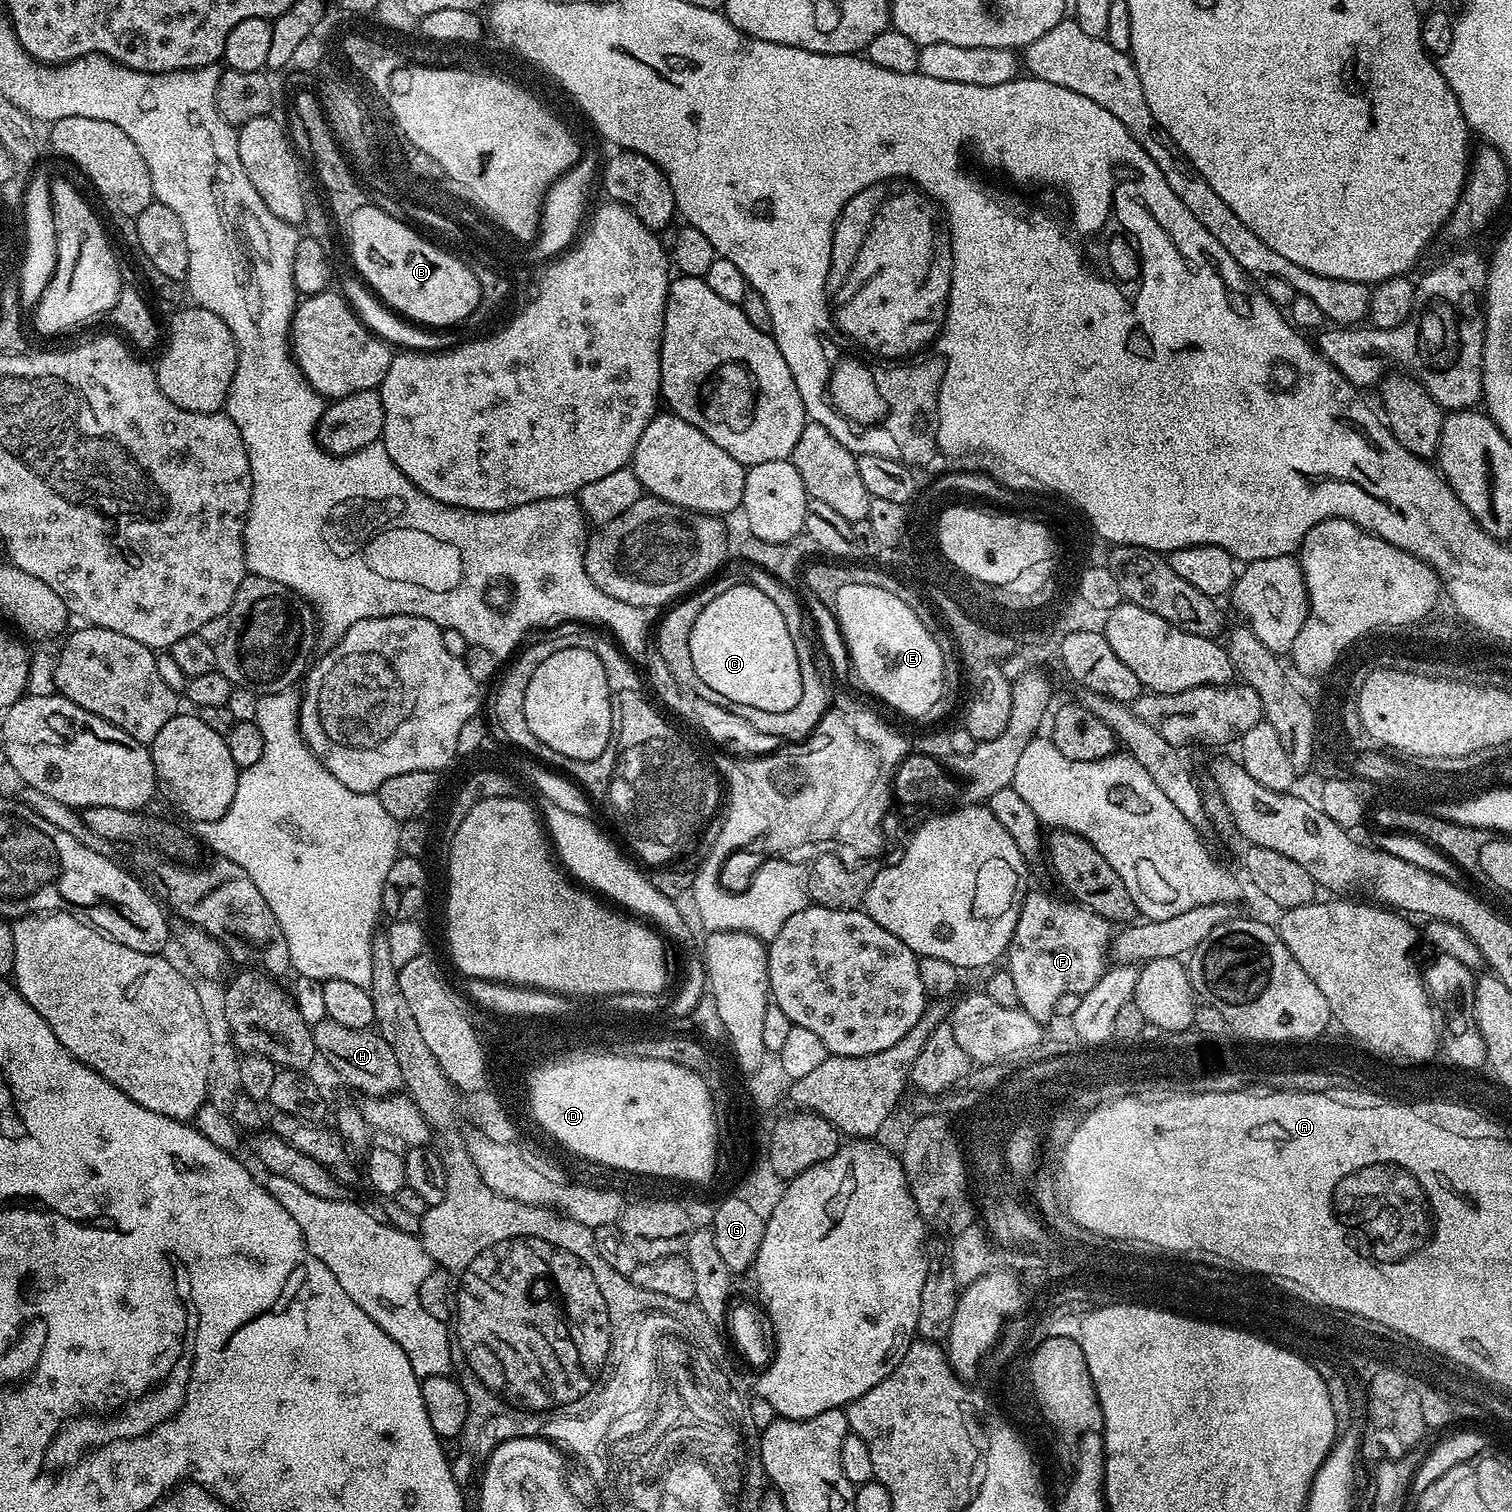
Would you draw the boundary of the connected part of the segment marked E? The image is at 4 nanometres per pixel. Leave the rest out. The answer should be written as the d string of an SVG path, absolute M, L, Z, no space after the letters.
M842 586L838 590L834 611L836 620L840 624L841 634L844 635L845 646L848 649L848 655L851 657L855 668L854 676L858 681L865 684L867 691L880 692L884 700L889 700L891 704L896 704L893 713L900 710L903 712L925 712L928 704L936 701L936 696L946 686L944 680L944 656L945 649L935 636L915 618L906 617L905 597L889 594L887 590L882 590L878 586Z

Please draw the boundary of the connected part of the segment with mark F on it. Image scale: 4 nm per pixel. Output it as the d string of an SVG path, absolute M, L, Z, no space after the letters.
M1029 891L1022 902L1018 926L1014 926L1012 941L1008 944L1006 953L1006 971L1014 978L1014 986L1020 999L1019 1007L1041 1022L1053 1019L1056 1003L1058 998L1062 998L1062 994L1088 992L1094 986L1094 982L1102 978L1104 969L1110 964L1114 926L1083 904L1077 904L1068 898L1063 899L1059 900L1048 892Z

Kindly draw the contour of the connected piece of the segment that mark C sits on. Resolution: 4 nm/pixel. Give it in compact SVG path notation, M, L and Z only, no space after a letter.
M751 582L736 584L725 592L717 591L716 597L702 610L690 630L690 655L696 675L730 703L742 703L769 712L788 711L798 705L802 695L802 677L799 673L802 652L797 638L790 635L778 607Z

